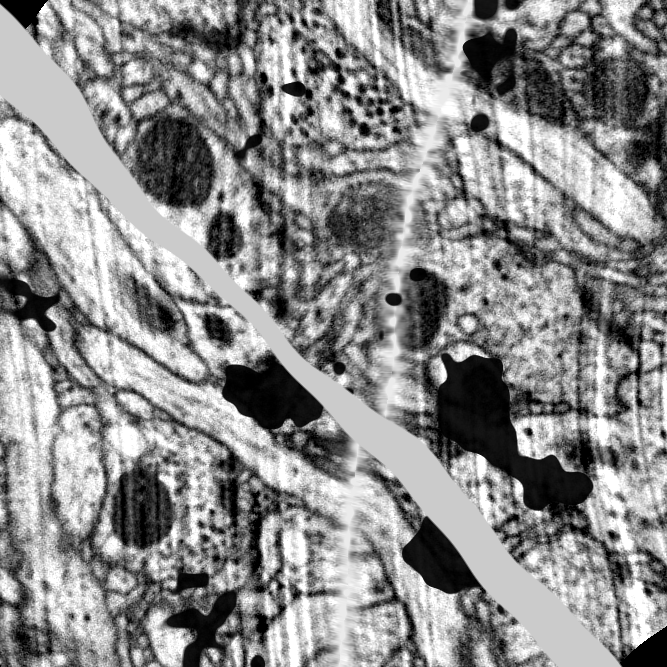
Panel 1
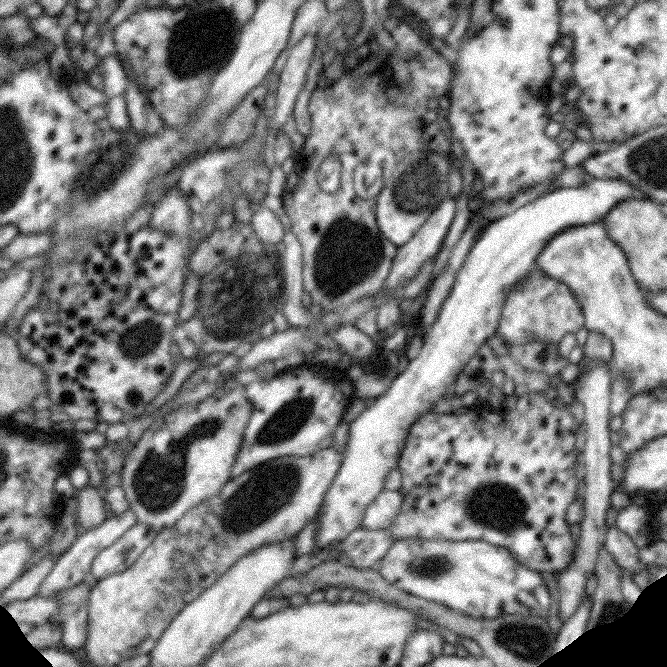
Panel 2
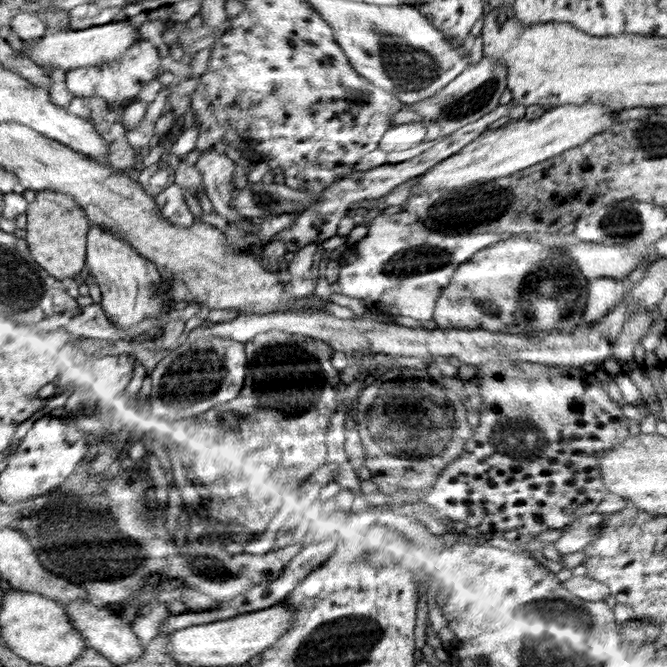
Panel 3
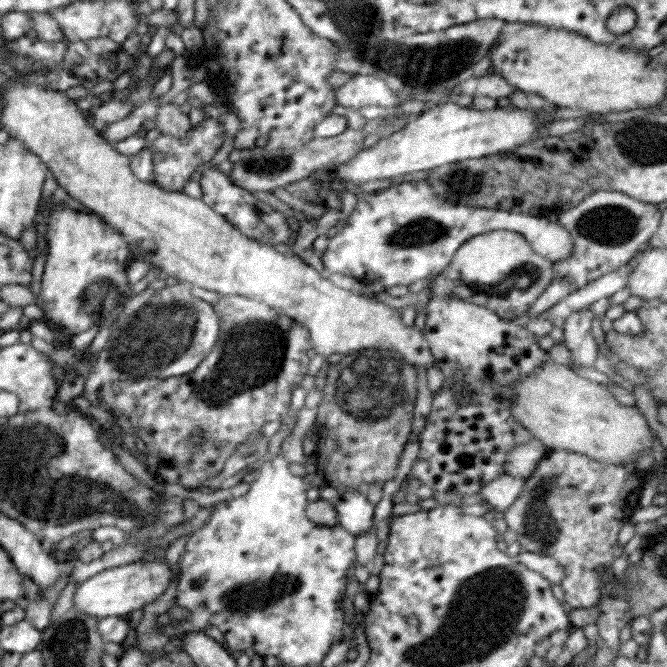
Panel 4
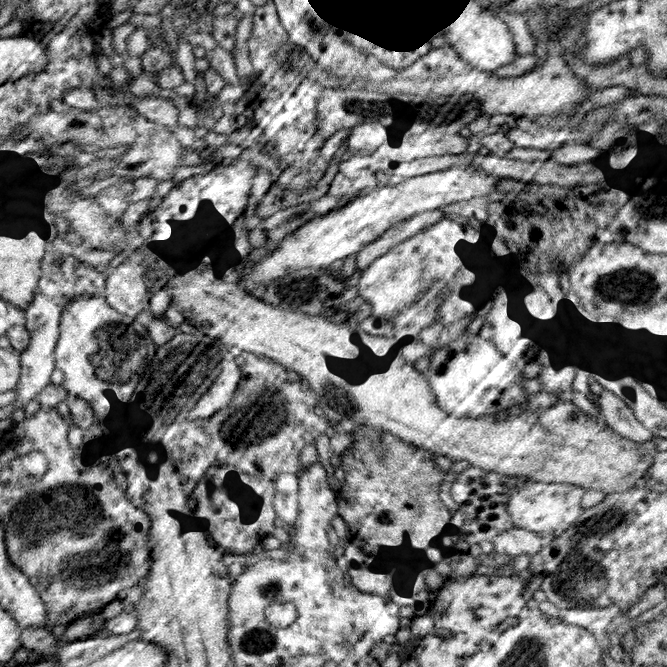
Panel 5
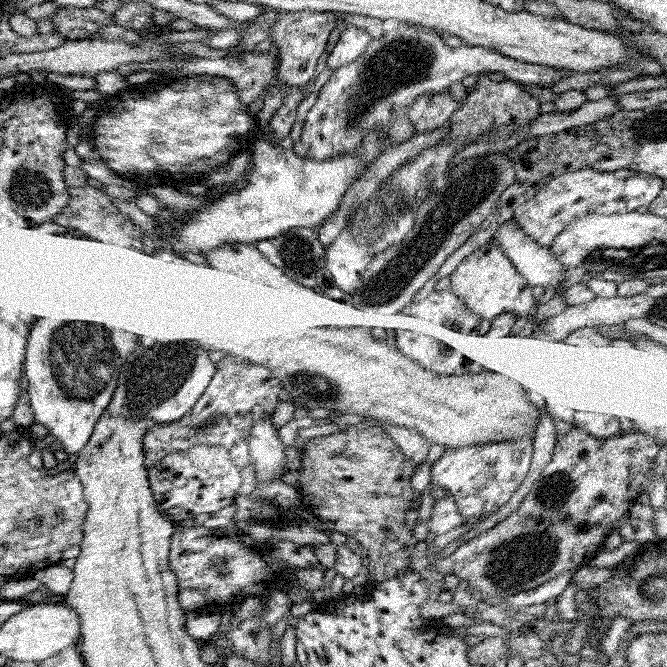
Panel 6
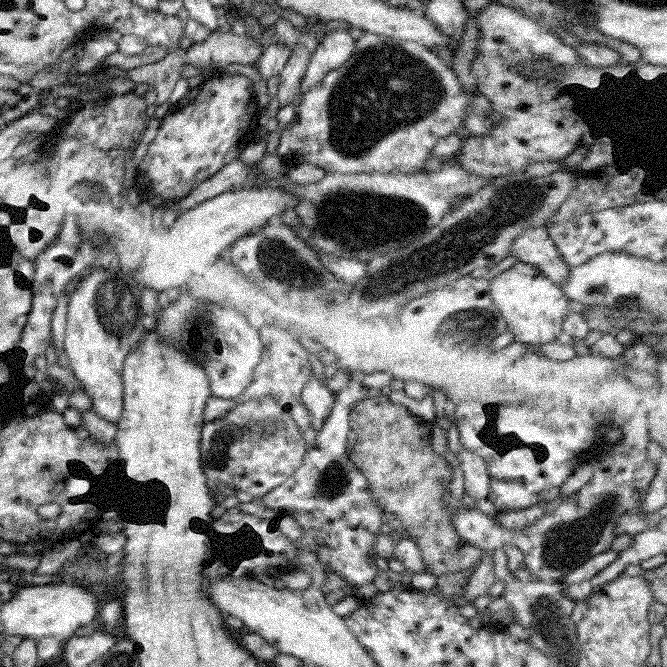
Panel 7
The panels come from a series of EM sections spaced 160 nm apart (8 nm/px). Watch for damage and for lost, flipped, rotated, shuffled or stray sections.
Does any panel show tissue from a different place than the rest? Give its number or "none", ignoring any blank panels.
none

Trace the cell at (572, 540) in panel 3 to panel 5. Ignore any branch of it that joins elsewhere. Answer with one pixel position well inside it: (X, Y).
(516, 541)

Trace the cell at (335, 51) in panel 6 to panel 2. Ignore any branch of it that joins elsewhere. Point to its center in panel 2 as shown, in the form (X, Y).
(379, 513)

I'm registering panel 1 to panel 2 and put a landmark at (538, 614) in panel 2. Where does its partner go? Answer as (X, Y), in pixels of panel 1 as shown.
(45, 564)

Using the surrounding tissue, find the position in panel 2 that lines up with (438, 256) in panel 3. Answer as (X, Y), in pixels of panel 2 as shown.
(252, 449)

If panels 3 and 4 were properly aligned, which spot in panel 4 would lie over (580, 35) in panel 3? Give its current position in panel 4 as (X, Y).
(570, 32)

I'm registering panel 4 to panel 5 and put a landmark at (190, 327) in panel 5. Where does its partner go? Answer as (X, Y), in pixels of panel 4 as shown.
(179, 273)

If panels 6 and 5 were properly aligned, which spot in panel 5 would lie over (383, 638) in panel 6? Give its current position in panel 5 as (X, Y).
(461, 661)

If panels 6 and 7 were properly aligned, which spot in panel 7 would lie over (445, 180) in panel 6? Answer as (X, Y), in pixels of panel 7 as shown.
(478, 197)

